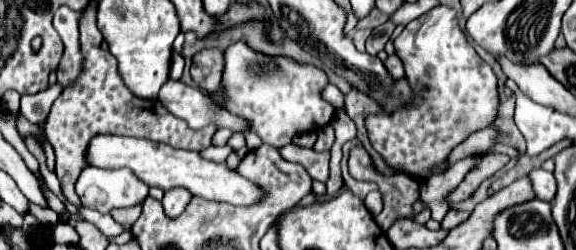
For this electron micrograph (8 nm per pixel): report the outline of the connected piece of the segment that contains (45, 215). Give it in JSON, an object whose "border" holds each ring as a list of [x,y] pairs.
{"border":[[[30,203],[30,213],[32,213],[36,218],[44,225],[56,224],[59,221],[58,215],[50,208],[42,208],[39,205]]]}

